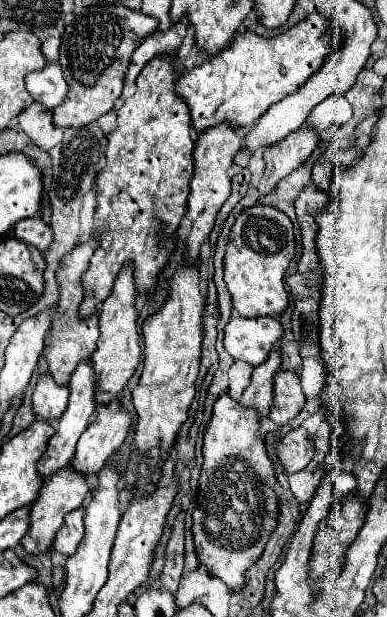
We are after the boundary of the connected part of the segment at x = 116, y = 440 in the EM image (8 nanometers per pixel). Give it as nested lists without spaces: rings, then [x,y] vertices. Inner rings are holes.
[[[119,399],[109,407],[99,407],[95,421],[81,435],[69,467],[81,471],[81,475],[99,475],[107,459],[125,441],[129,427],[131,415],[119,407]]]

